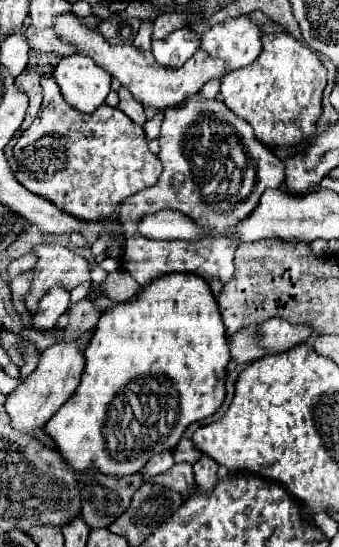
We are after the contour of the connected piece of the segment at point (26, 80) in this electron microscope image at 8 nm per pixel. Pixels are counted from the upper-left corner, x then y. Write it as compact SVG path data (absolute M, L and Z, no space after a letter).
M28 67L24 69L18 77L16 77L16 85L28 93L30 97L30 107L26 111L26 119L22 123L22 129L26 129L38 115L40 105L42 105L42 93L40 93L40 79L46 77L46 69L36 69L36 67Z

